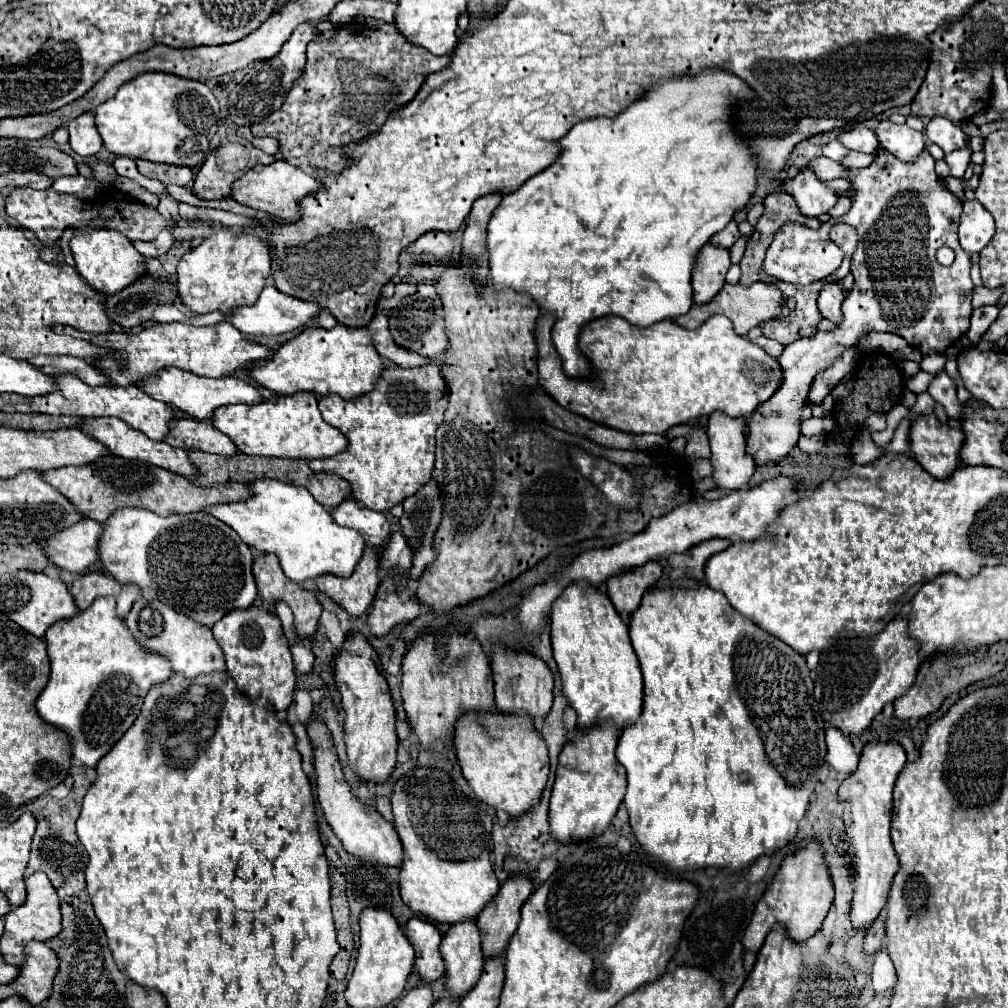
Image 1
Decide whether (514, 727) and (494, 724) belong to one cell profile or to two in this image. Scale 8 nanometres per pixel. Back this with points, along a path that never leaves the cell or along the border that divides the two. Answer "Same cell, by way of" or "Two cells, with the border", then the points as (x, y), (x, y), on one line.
Same cell, by way of (505, 724)

